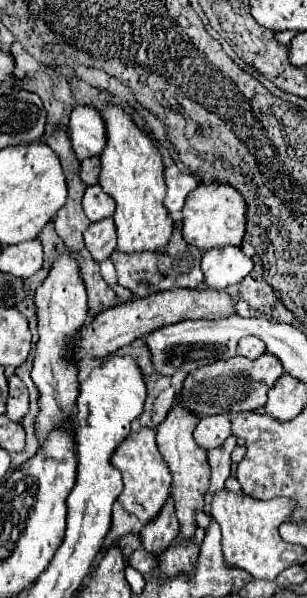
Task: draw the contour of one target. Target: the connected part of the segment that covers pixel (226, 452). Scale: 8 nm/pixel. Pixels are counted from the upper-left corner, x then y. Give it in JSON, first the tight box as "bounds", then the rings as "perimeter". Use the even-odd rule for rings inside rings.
{"bounds":[205,435,237,513],"perimeter":[[[231,435],[221,447],[215,447],[207,451],[209,455],[209,465],[211,465],[211,487],[205,497],[205,513],[209,513],[209,503],[211,495],[219,489],[223,489],[225,481],[231,477],[231,451],[237,447],[237,437]]]}

